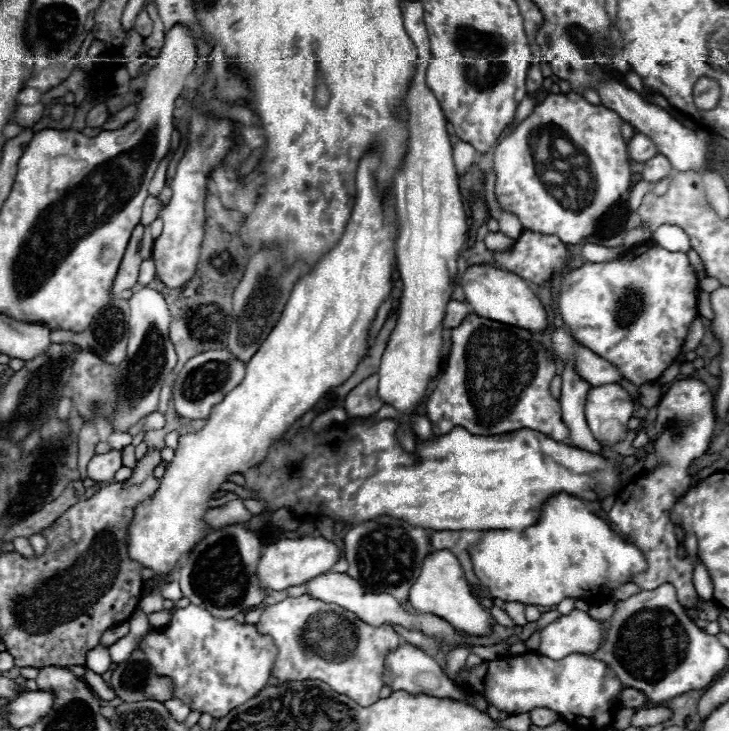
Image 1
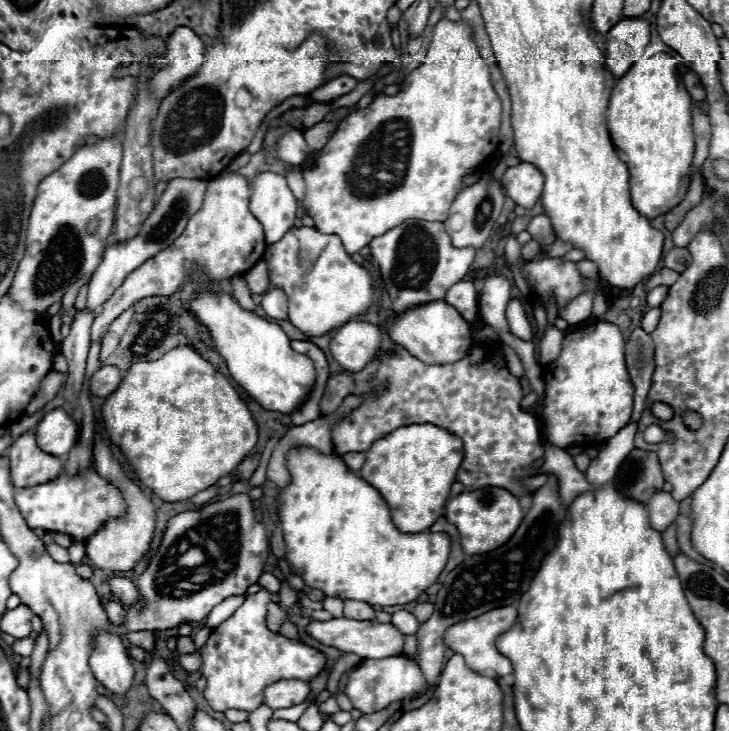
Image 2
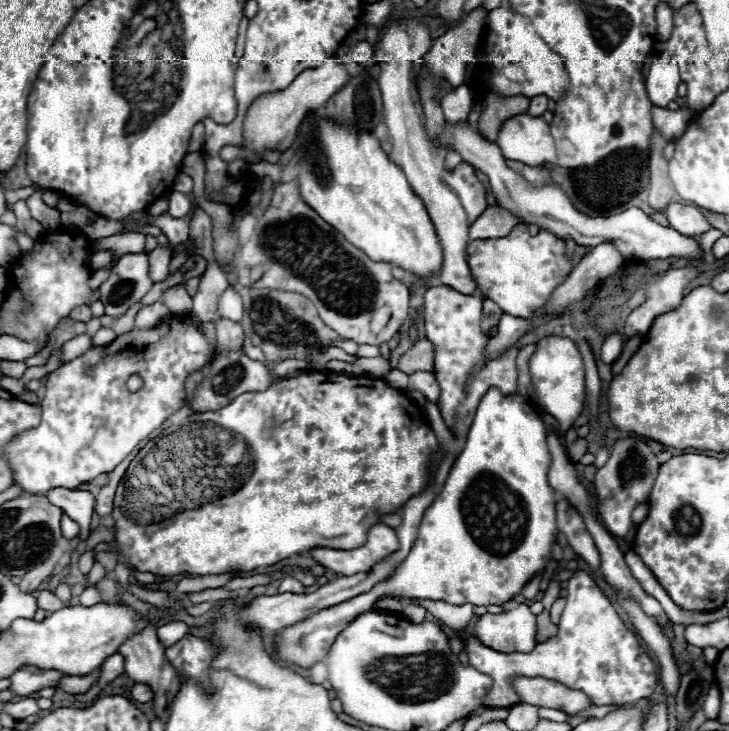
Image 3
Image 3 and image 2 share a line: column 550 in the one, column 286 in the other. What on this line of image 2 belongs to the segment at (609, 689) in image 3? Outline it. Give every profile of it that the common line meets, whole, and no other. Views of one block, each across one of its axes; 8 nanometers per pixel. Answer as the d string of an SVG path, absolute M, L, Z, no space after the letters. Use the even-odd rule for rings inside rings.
M268 590L250 594L226 622L212 630L208 642L198 650L202 658L198 676L208 680L204 698L216 712L226 712L230 708L252 712L262 704L262 690L266 686L282 678L310 682L322 672L326 664L326 656L316 648L268 630L266 616L270 602L272 594Z

